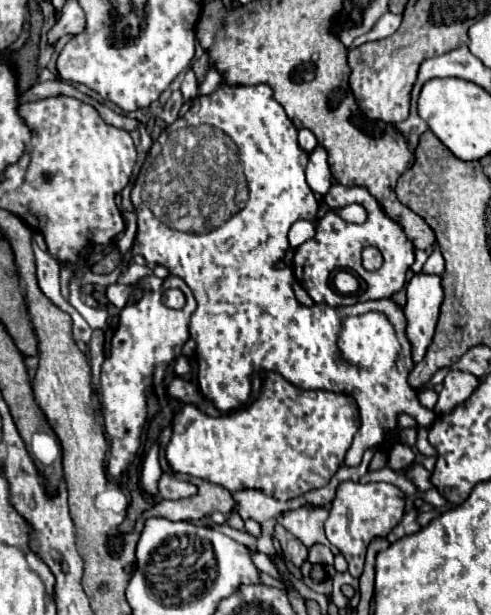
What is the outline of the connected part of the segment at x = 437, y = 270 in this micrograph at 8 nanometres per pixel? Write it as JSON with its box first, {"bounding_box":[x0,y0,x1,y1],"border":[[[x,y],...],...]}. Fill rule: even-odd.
{"bounding_box":[422,247,444,275],"border":[[[434,247],[432,255],[428,257],[428,261],[424,263],[422,267],[422,273],[428,273],[428,275],[442,275],[444,271],[444,259],[442,259],[442,253],[438,251],[438,247]]]}

